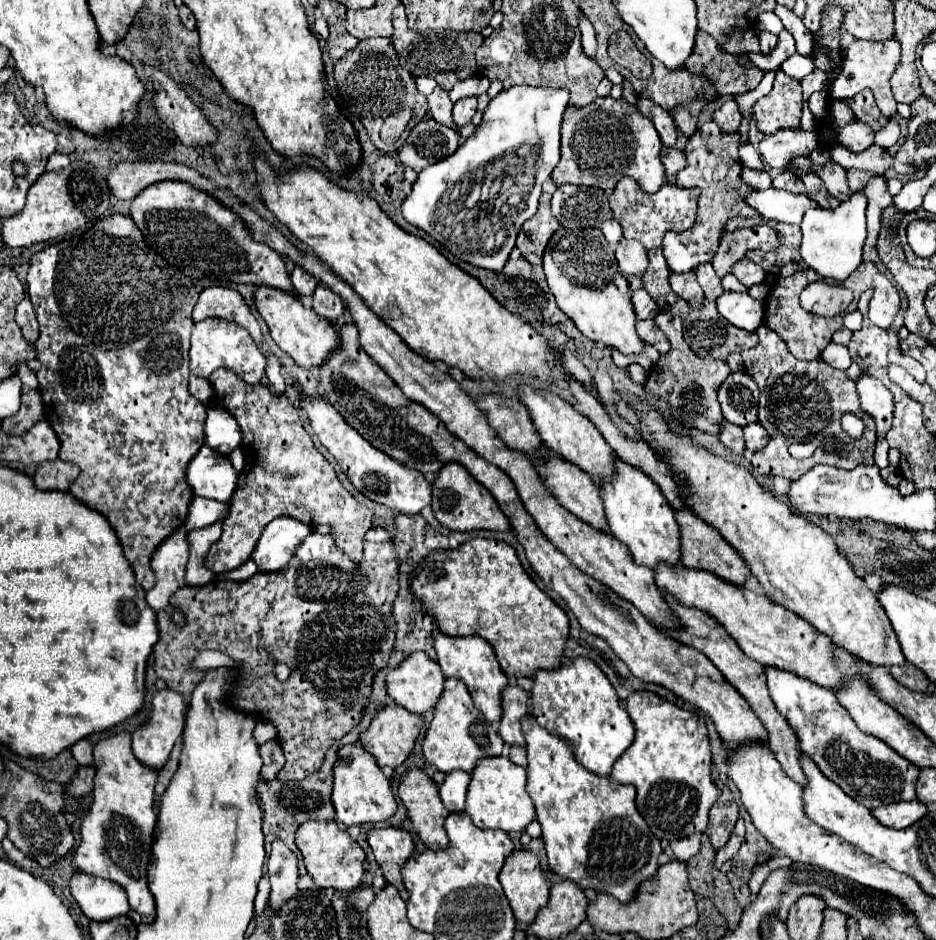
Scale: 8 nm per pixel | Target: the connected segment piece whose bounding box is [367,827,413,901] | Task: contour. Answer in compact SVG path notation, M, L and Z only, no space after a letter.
M373 827L367 833L367 841L373 849L377 865L383 871L383 877L387 879L387 883L395 885L401 899L407 901L407 891L403 887L399 869L401 863L405 863L413 853L413 839L409 831L403 831L399 827Z

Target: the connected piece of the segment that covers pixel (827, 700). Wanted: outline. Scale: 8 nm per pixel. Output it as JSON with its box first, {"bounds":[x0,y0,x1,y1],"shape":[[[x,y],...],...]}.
{"bounds":[765,667,919,809],"shape":[[[765,667],[765,673],[769,695],[777,711],[789,721],[791,729],[797,733],[801,751],[809,753],[819,769],[849,797],[869,809],[917,799],[915,783],[919,769],[911,761],[895,753],[881,739],[863,733],[853,723],[851,715],[837,703],[837,697],[829,689],[817,687],[813,681],[805,681],[795,673],[785,673],[781,669]]]}

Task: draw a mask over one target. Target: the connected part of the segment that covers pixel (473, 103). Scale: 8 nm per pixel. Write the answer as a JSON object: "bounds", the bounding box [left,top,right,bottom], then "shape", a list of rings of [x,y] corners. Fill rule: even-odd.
{"bounds":[453,97,477,127],"shape":[[[463,97],[453,105],[453,117],[457,127],[463,127],[471,121],[471,117],[477,111],[477,97]]]}

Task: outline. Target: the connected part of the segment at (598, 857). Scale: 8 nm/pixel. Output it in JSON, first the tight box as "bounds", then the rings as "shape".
{"bounds":[523,715,661,903],"shape":[[[531,715],[523,719],[523,733],[529,761],[527,791],[543,829],[541,839],[549,867],[583,889],[613,895],[621,903],[633,901],[641,881],[657,875],[657,859],[661,855],[659,839],[653,837],[649,825],[633,805],[633,787],[589,773],[575,759],[573,747],[541,729]]]}

